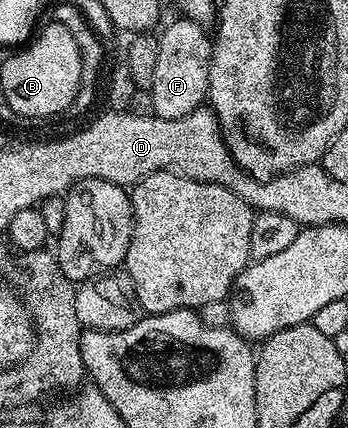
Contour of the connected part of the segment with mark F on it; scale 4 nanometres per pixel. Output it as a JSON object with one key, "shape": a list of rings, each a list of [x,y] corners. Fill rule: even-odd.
{"shape":[[[172,21],[158,37],[158,64],[151,87],[154,114],[162,119],[182,119],[205,104],[212,62],[209,34],[196,21]]]}

